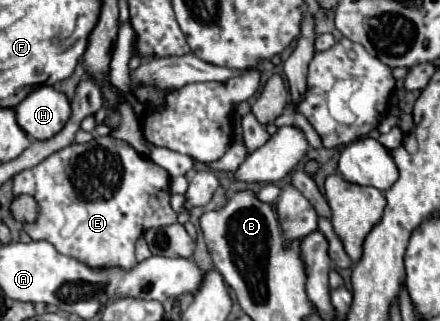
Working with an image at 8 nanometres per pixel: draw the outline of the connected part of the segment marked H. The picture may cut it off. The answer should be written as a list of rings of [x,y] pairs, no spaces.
[[[40,86],[26,96],[16,108],[18,126],[36,140],[56,136],[70,118],[68,98],[52,86]]]

